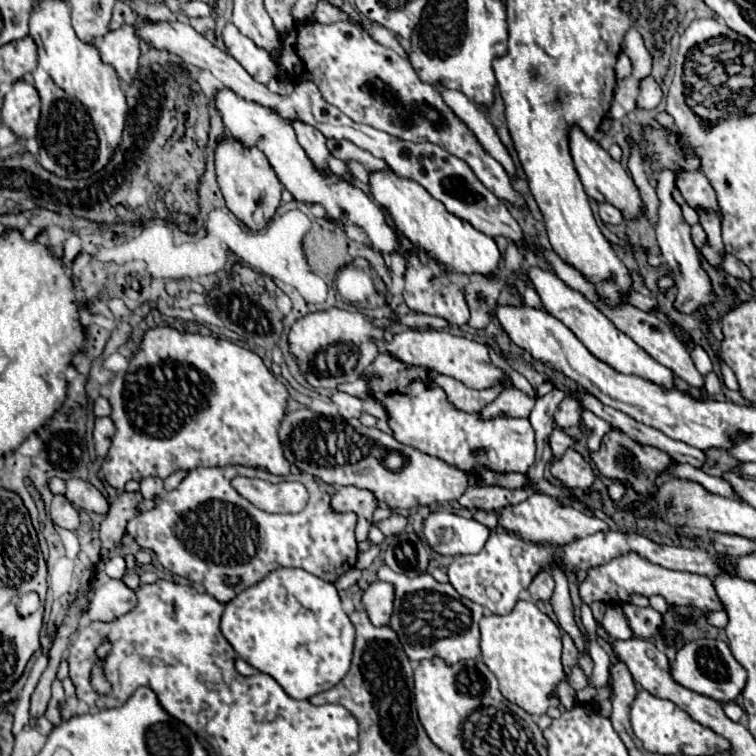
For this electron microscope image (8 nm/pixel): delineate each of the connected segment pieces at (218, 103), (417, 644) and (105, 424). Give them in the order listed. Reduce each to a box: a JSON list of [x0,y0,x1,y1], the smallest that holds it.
[[214,88,432,264],[378,566,484,664],[94,418,114,458]]

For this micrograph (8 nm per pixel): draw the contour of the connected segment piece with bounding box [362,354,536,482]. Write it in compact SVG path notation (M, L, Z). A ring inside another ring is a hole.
M378 354L376 360L364 370L362 378L368 382L372 398L386 408L388 426L398 442L460 468L472 482L480 480L478 472L482 468L496 474L526 474L526 470L534 464L534 428L528 418L482 418L476 412L470 414L458 410L450 404L446 392L434 386L426 368L404 364L390 354Z

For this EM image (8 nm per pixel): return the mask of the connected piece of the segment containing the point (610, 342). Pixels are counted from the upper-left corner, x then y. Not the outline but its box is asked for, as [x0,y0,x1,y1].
[528,266,672,386]

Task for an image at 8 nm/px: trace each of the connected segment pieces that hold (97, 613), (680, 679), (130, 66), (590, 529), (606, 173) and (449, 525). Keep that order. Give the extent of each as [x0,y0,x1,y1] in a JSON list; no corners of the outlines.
[[86,580,136,622],[670,638,746,702],[96,26,140,86],[496,494,608,544],[568,126,642,218],[424,512,490,554]]

